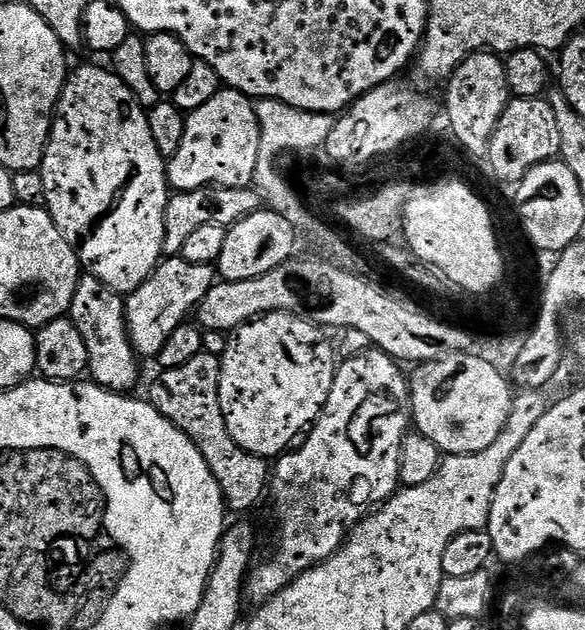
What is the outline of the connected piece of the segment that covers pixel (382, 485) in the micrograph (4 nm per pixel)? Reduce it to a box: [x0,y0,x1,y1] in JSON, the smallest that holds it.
[243,350,411,603]

